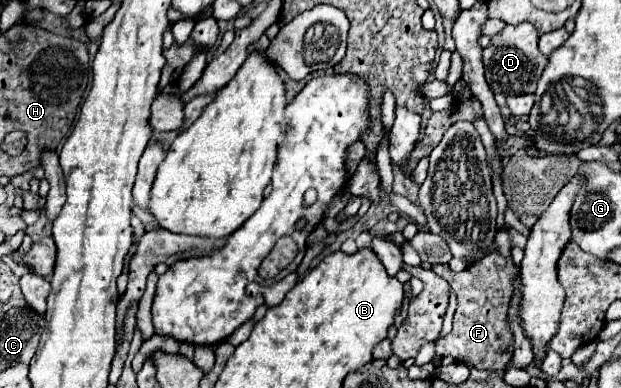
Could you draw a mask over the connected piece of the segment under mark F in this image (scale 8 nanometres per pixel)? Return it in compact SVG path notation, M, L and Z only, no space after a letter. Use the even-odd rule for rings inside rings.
M489 252L485 258L481 258L479 262L475 262L473 266L469 266L467 270L463 270L459 274L453 274L449 270L449 266L443 266L443 264L433 266L433 270L441 278L445 278L451 284L453 292L457 294L457 310L455 310L455 318L453 318L453 330L449 336L439 338L435 345L434 342L429 342L422 346L414 364L421 366L431 362L436 355L435 348L437 348L439 356L451 356L457 362L465 362L469 368L489 368L489 370L501 372L511 360L511 332L507 328L507 304L511 298L511 276L515 276L517 266L513 264L513 260L505 260L497 252Z

